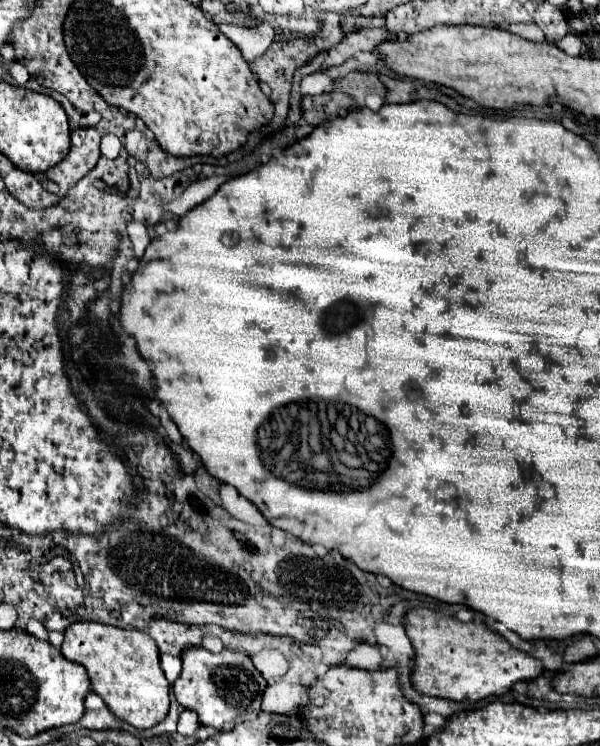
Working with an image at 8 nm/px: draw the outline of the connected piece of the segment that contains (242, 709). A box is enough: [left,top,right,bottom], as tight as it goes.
[172,646,266,730]

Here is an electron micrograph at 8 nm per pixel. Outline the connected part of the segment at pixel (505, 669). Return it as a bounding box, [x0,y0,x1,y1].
[406,608,546,702]

